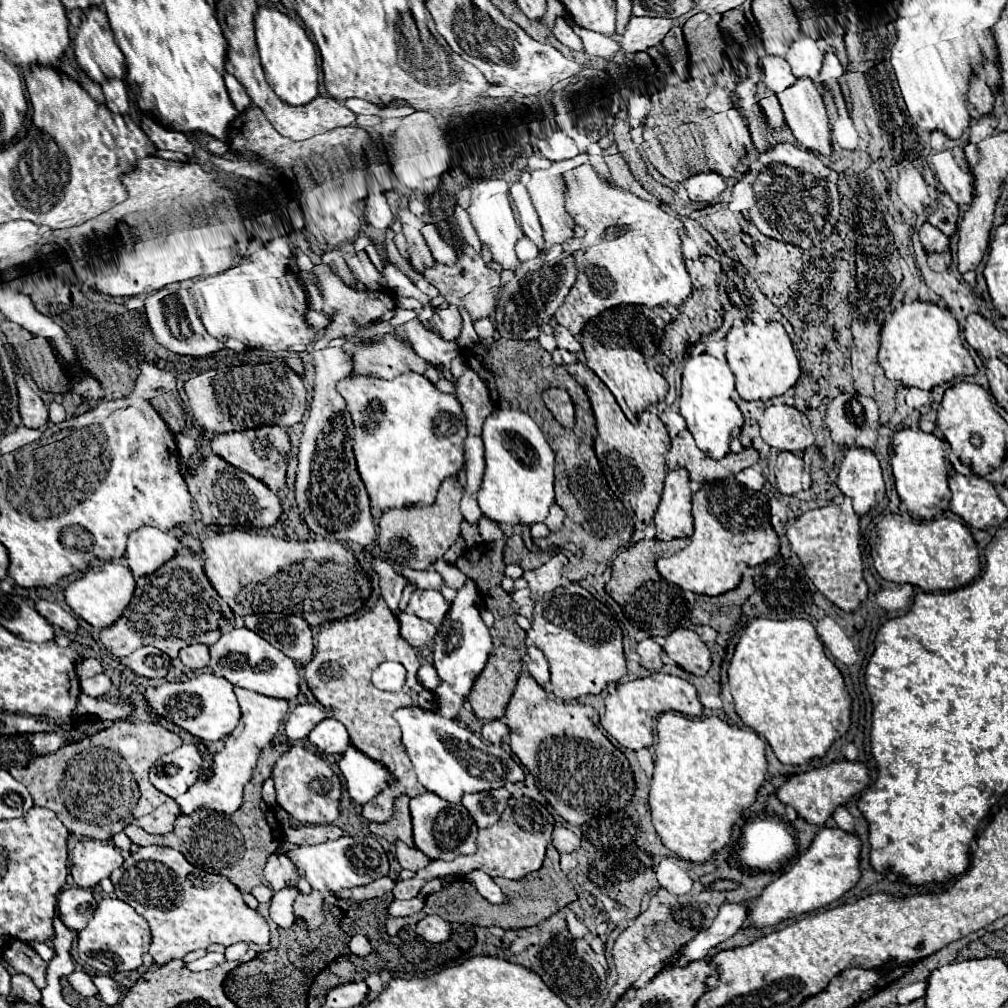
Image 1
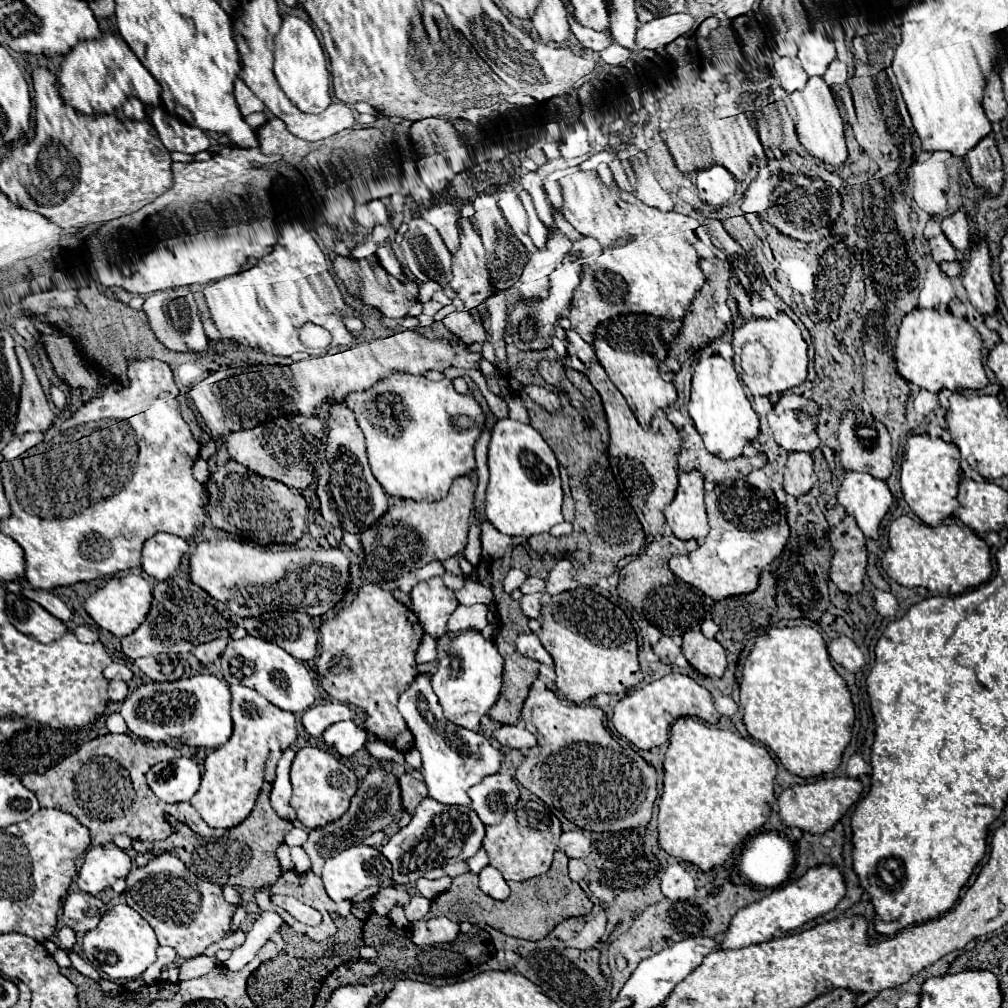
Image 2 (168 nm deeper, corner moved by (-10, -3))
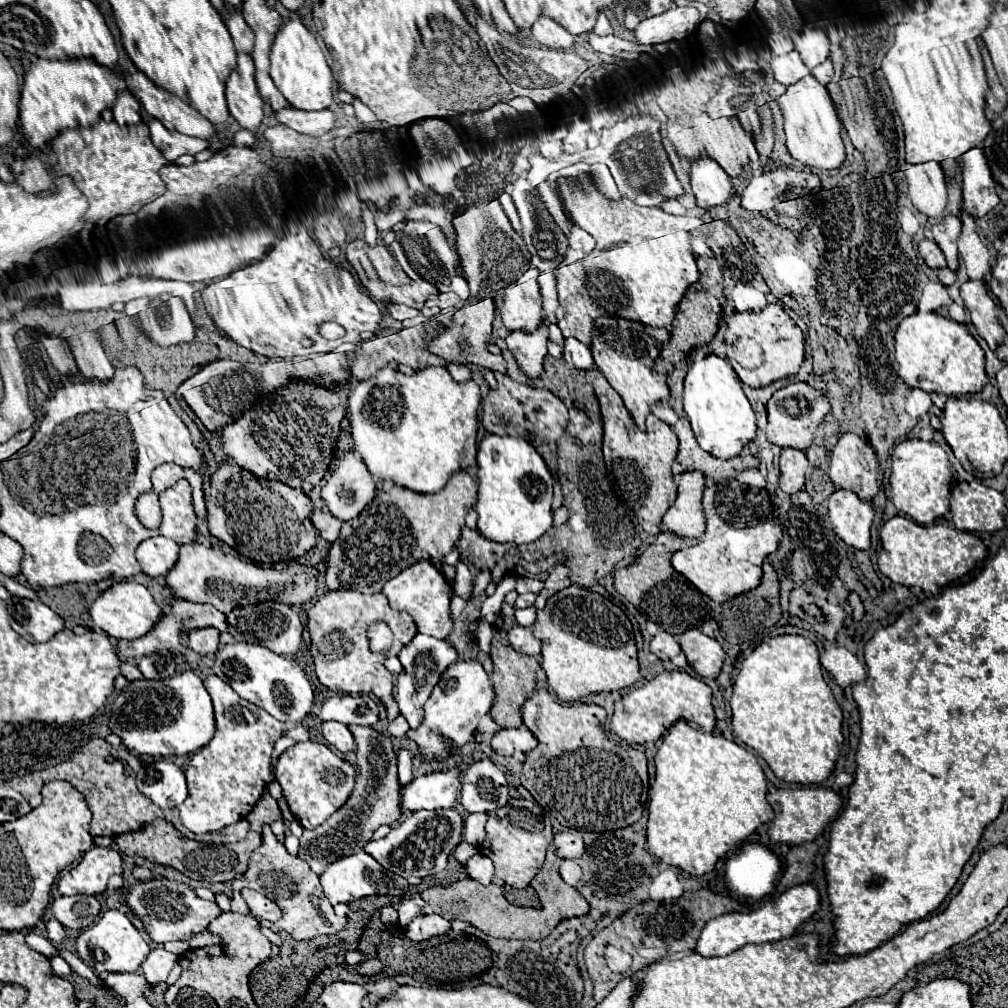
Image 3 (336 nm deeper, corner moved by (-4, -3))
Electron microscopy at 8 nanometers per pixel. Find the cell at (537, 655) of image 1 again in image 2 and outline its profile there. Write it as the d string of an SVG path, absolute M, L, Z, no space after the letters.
M532 632L530 634L520 634L516 638L516 648L518 648L520 654L524 654L528 658L534 658L534 660L546 664L546 666L552 666L552 658L546 652L546 648L540 644L536 634L532 634Z

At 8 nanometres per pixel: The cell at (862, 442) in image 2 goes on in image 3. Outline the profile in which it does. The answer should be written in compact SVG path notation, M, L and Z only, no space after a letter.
M844 432L832 450L830 478L838 488L854 490L862 500L872 500L878 486L880 464L868 438Z

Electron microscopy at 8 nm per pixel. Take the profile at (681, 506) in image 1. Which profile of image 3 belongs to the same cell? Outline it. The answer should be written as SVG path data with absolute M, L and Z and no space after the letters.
M684 472L674 476L678 486L678 498L664 514L664 526L678 536L700 538L706 530L704 510L702 510L702 492L704 476L700 472Z

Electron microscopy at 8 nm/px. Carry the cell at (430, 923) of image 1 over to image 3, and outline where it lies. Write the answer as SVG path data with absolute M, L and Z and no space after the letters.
M428 914L428 916L418 916L414 918L406 928L404 928L404 936L408 940L414 940L414 942L422 942L422 940L428 940L432 936L440 936L440 934L446 934L450 930L450 922L444 920L442 916L438 914Z

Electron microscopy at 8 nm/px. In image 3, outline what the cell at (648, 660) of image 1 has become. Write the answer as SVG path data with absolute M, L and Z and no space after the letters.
M660 632L652 638L650 642L650 650L660 658L660 660L670 660L674 656L680 654L680 646L676 644L676 640L668 634L668 632Z

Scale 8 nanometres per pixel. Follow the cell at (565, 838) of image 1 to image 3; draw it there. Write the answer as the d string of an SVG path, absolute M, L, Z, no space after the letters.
M568 830L554 836L554 848L558 858L580 858L584 854L584 842L580 830Z

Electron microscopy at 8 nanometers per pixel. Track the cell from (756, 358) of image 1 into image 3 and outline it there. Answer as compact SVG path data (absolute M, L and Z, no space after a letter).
M768 304L762 312L736 312L728 322L724 342L728 346L730 364L738 378L750 388L762 388L780 378L790 378L798 374L804 362L802 330L778 304Z

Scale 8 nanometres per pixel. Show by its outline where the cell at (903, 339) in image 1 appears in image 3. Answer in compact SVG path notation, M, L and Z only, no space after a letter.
M914 312L906 316L896 330L896 374L910 386L926 392L942 392L948 396L976 394L988 382L984 372L984 350L966 330L964 324L938 314Z

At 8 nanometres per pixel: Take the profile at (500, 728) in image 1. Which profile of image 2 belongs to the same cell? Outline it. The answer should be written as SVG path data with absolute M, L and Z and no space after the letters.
M512 724L512 726L500 726L494 730L492 734L502 746L508 746L508 748L532 748L536 746L536 736L530 734L522 724Z

